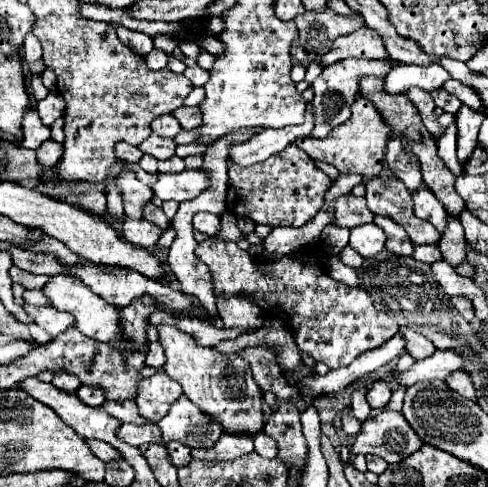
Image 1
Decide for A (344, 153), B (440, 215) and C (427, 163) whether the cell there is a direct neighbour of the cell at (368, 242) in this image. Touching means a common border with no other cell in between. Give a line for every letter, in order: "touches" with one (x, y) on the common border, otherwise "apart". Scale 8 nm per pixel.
A: apart
B: apart
C: apart

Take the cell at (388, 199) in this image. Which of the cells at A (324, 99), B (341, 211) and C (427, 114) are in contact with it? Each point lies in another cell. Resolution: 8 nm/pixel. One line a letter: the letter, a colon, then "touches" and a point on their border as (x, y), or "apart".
A: apart
B: touches (368, 206)
C: apart

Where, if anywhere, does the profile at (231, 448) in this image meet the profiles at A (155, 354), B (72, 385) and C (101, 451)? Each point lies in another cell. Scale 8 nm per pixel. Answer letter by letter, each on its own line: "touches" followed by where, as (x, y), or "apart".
A: apart
B: apart
C: apart

